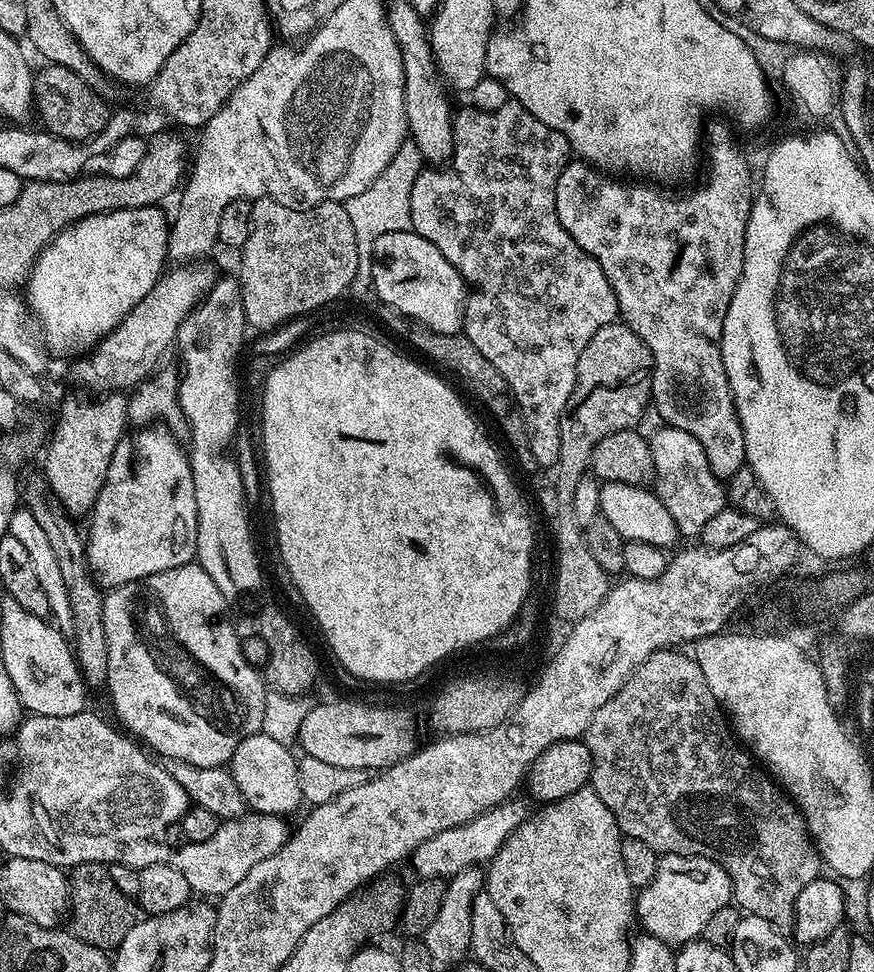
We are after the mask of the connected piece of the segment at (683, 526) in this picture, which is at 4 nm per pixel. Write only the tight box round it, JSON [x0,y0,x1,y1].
[648,426,726,537]

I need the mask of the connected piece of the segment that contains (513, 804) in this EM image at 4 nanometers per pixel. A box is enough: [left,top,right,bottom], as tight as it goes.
[410,798,530,880]

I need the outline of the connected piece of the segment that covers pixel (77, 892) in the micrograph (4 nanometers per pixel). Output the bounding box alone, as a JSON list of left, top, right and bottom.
[71,864,137,950]

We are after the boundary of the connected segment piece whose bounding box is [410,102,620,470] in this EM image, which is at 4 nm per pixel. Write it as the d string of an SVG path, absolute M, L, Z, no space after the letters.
M510 102L506 106L502 106L502 110L493 112L480 112L476 108L465 106L461 112L459 109L453 115L452 129L454 130L454 150L451 160L441 168L425 167L418 174L418 178L414 178L414 190L410 190L411 231L426 238L426 242L438 246L438 250L442 250L442 258L446 258L446 262L450 262L459 270L460 277L470 289L464 302L462 332L478 348L479 353L494 364L495 369L508 383L515 407L519 409L525 420L531 453L534 454L541 469L551 469L558 462L558 449L562 446L560 419L566 410L570 394L574 390L578 358L582 354L582 350L586 350L586 342L590 342L590 338L594 338L594 334L598 334L598 330L602 330L602 326L613 323L617 319L620 311L618 298L614 294L602 266L598 266L596 259L590 254L586 254L582 250L582 246L578 246L578 242L574 242L574 238L570 238L570 234L566 234L562 222L558 222L556 187L564 165L570 160L570 149L564 135L558 130L538 122L538 118L534 118L534 114L530 114L530 110L526 110L515 102Z

